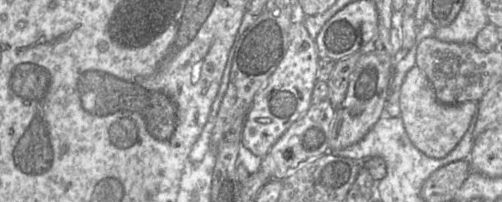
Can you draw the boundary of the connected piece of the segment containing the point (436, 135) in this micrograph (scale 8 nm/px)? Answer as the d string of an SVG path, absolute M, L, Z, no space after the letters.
M418 67L411 68L400 89L400 117L411 142L429 157L446 157L460 142L477 110L477 102L446 105L438 101L433 86Z

